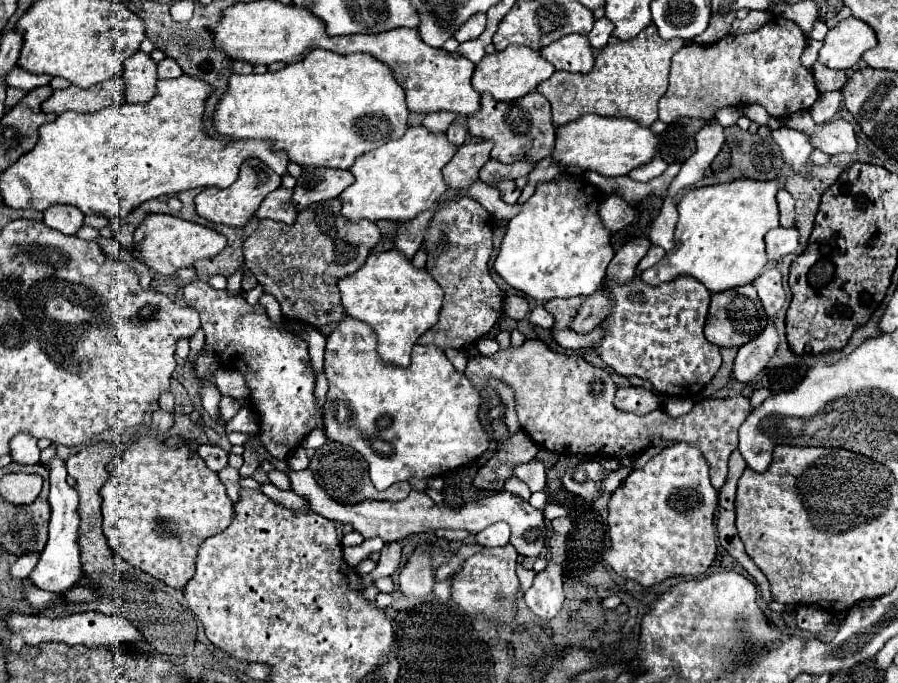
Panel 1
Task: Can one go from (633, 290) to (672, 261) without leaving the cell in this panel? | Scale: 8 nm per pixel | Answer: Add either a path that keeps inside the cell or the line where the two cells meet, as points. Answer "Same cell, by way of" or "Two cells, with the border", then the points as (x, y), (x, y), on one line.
Two cells, with the border (640, 273), (642, 281), (650, 285), (675, 281), (681, 276), (690, 276), (702, 283), (706, 289), (710, 290), (711, 294)

